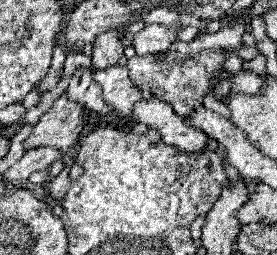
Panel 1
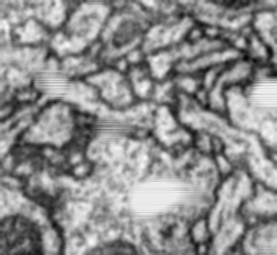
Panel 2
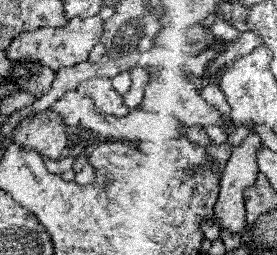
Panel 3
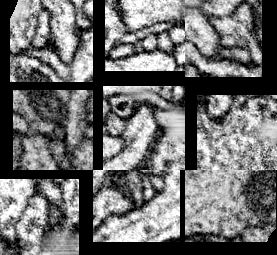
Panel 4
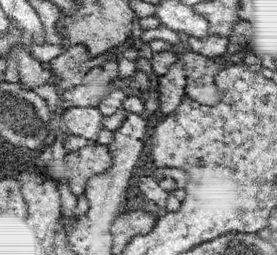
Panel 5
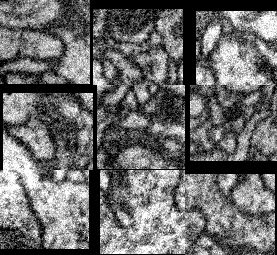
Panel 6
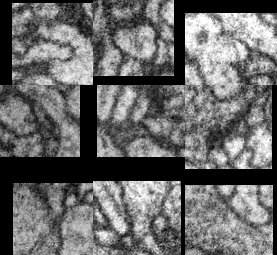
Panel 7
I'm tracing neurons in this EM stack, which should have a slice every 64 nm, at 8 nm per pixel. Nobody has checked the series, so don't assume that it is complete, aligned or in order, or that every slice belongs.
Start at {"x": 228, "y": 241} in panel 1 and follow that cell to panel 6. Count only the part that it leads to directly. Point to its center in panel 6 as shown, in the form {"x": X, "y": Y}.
{"x": 269, "y": 137}

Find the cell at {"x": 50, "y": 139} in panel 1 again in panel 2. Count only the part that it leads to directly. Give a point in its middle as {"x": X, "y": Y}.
{"x": 55, "y": 127}

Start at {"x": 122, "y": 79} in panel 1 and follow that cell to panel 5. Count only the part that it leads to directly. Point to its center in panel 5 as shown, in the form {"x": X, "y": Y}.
{"x": 80, "y": 165}

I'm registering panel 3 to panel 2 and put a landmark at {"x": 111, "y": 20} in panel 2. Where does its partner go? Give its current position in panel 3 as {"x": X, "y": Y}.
{"x": 109, "y": 28}

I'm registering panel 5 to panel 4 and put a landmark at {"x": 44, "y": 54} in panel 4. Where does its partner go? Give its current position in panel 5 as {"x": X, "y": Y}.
{"x": 22, "y": 81}

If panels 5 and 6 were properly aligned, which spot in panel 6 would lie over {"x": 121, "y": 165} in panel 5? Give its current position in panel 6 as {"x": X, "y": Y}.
{"x": 104, "y": 114}

